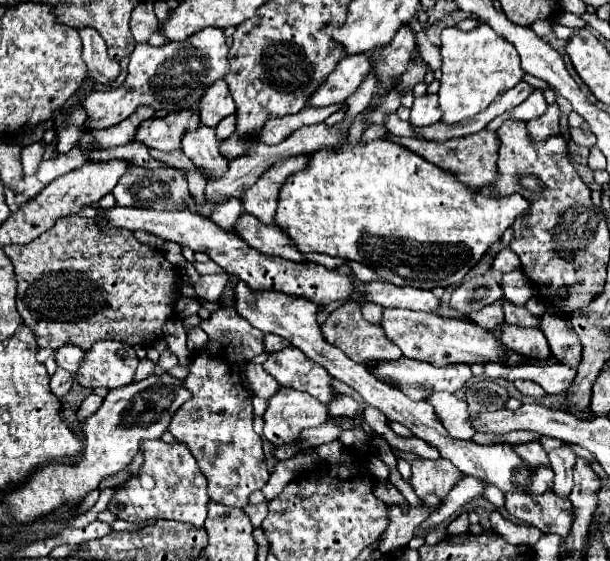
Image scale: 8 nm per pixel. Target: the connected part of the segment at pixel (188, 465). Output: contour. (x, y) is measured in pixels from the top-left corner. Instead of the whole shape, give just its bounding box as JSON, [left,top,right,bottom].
[108,439,210,527]

